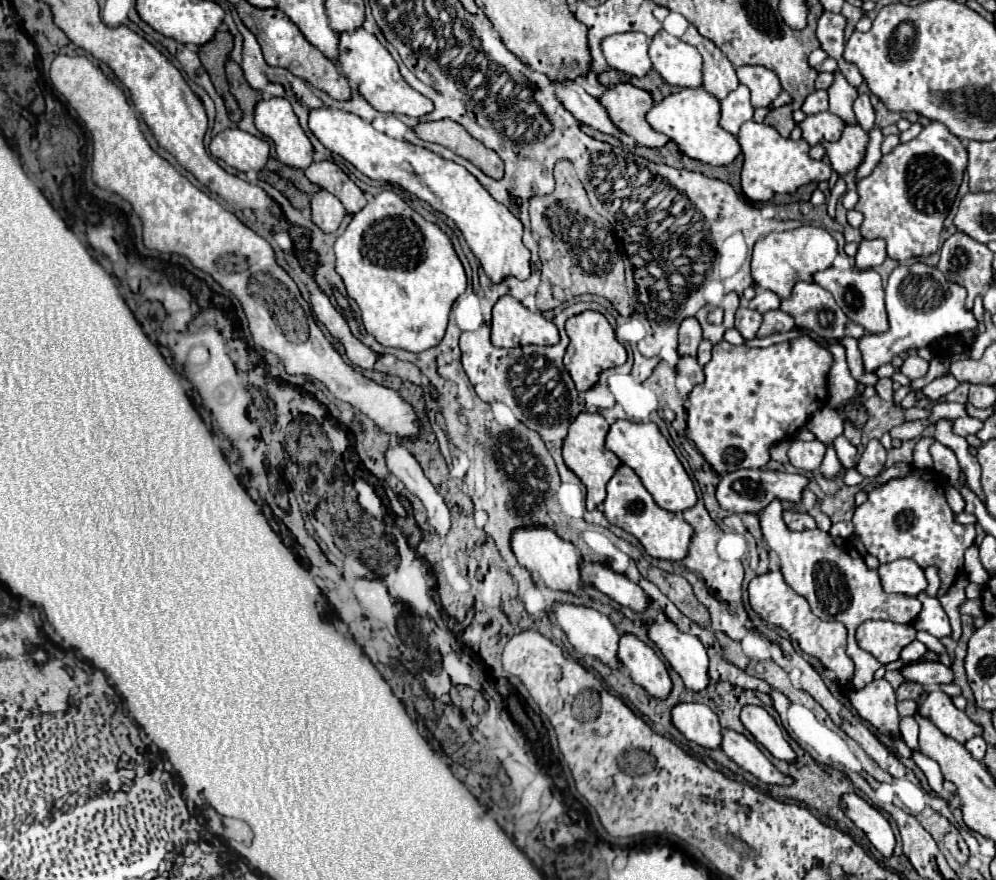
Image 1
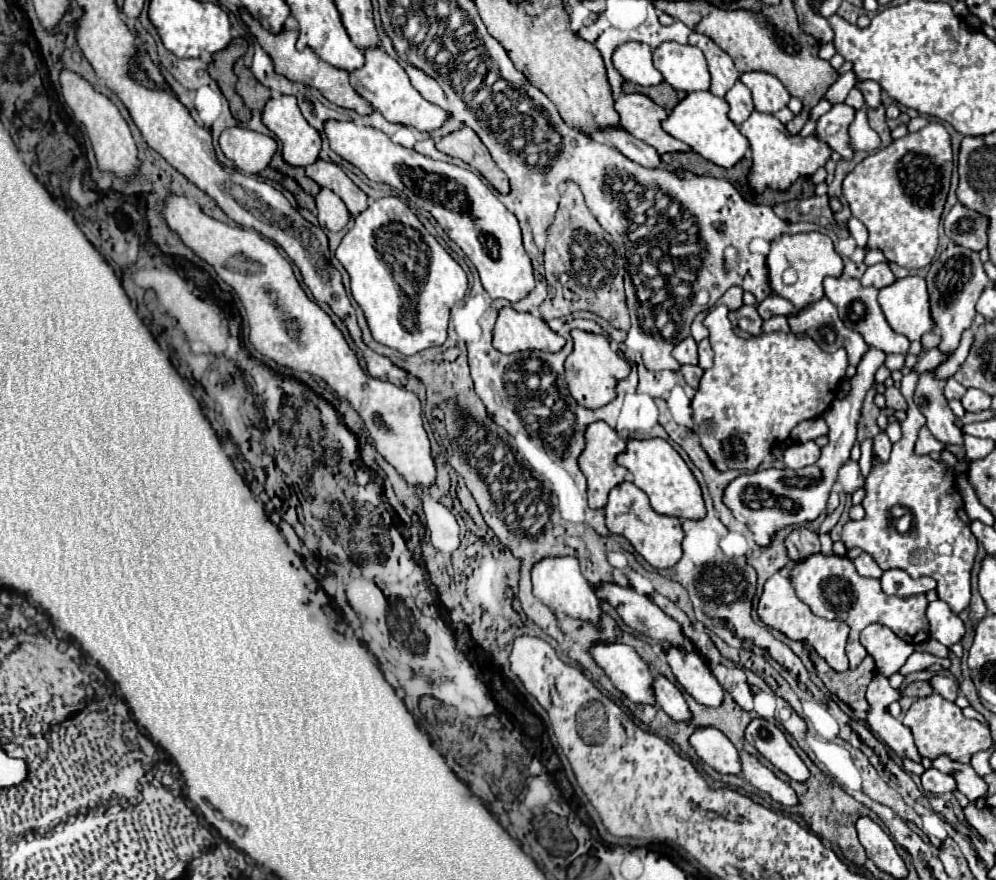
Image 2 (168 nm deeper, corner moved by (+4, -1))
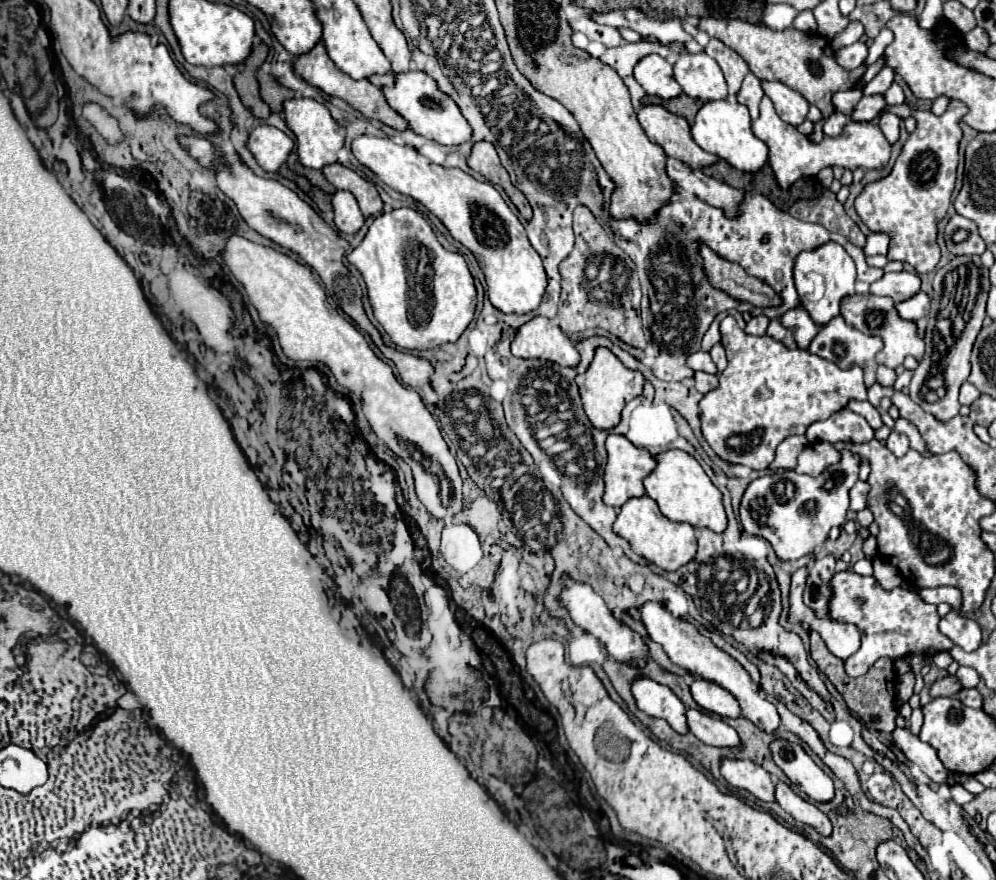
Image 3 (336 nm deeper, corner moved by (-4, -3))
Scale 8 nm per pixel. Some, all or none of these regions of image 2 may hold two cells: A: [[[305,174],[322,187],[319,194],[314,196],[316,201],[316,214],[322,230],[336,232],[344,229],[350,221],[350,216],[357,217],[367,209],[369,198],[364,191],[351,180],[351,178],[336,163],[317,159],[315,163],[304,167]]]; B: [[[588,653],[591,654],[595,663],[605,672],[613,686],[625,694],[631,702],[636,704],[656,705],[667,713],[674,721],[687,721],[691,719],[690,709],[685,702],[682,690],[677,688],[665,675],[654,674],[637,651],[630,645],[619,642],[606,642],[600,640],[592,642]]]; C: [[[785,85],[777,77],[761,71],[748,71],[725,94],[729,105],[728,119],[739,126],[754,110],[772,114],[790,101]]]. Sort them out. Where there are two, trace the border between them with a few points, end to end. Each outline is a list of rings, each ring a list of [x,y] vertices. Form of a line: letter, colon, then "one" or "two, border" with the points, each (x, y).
A: two, border (322, 188), (325, 187), (332, 190), (341, 199), (350, 215)
B: two, border (654, 674), (650, 688), (656, 704)
C: two, border (740, 79), (750, 90), (754, 109)

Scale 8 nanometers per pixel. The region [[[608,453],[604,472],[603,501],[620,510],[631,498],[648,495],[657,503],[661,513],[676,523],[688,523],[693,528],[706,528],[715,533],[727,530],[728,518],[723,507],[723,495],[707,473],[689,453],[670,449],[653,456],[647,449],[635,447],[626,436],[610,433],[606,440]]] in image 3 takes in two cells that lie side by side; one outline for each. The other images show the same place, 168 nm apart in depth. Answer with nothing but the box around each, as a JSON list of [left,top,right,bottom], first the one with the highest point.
[[603,432,658,510],[643,449,728,533]]

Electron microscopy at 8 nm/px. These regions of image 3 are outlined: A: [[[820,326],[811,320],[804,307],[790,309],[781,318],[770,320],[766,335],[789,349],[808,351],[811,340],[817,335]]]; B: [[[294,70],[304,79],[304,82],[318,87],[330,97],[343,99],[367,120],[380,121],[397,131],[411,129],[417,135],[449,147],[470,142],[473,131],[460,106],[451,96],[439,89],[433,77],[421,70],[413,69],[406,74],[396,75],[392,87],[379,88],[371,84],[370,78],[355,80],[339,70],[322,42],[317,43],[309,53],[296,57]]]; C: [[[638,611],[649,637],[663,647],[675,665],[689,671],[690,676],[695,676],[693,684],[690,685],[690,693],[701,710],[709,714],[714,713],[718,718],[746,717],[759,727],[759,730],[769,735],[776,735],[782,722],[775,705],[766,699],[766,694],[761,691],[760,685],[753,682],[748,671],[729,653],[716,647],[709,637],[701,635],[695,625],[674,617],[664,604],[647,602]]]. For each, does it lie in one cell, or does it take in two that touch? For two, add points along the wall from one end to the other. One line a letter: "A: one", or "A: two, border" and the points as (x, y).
A: two, border (780, 318), (780, 321), (793, 336), (797, 347)
B: two, border (381, 88), (380, 90), (386, 102), (402, 116), (410, 128)
C: two, border (695, 677), (714, 682), (725, 689), (738, 703), (742, 715)

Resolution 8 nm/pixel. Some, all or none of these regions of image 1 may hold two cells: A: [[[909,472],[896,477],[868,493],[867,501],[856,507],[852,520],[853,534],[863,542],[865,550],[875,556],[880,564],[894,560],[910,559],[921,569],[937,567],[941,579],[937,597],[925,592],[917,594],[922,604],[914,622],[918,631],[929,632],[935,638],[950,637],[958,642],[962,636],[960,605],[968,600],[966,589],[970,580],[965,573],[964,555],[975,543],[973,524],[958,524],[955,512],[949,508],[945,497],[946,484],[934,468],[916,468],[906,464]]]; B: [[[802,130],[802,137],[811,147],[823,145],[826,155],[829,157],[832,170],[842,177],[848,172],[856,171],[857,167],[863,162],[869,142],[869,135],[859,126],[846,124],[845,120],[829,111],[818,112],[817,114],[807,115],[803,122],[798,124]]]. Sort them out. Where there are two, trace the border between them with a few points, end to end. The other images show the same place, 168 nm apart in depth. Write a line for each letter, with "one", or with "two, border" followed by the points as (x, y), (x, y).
A: two, border (937, 597), (949, 621), (950, 637)
B: two, border (846, 124), (841, 135), (835, 141), (825, 141), (822, 144)

